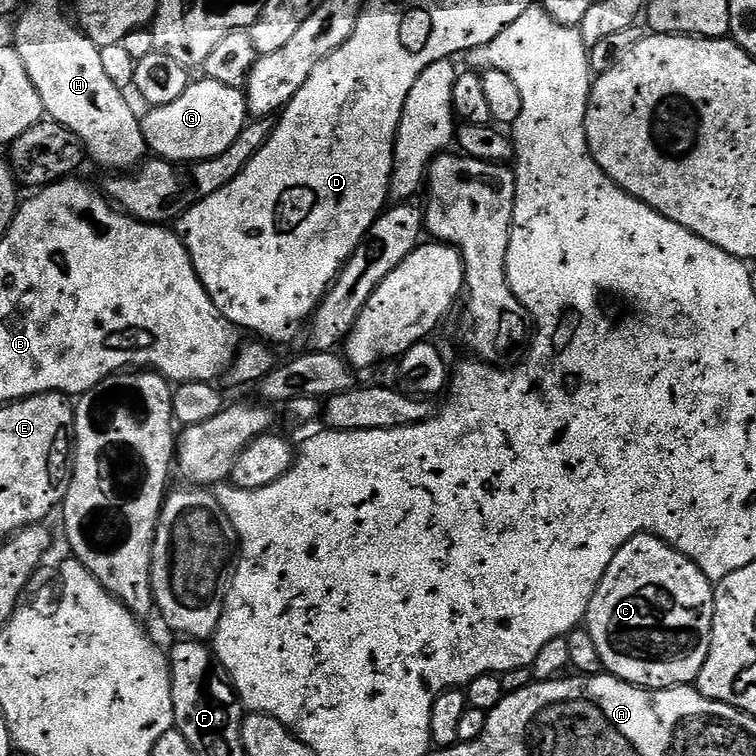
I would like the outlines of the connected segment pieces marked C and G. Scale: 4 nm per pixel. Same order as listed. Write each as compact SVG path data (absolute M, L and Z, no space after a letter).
M636 536L618 554L606 570L598 590L588 607L586 627L604 663L604 672L617 676L636 688L683 688L695 685L698 674L710 654L710 638L714 626L713 581L698 570L690 558L671 548L657 536Z
M207 78L189 83L187 90L174 102L166 102L166 106L149 107L148 113L143 113L140 129L144 135L144 143L149 153L155 154L161 160L175 160L177 162L191 162L205 160L222 154L234 143L234 138L242 134L244 125L249 123L248 104L244 100L244 92L239 88L222 86L222 82L214 82Z

